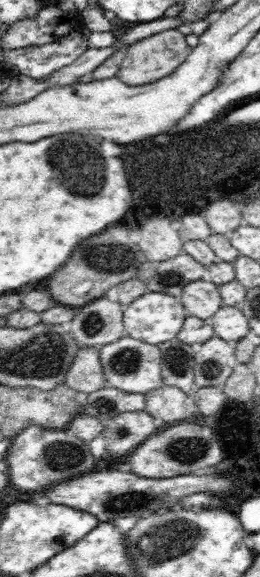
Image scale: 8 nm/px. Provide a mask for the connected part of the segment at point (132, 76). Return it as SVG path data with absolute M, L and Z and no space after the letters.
M178 29L163 30L131 44L121 62L120 70L116 72L116 77L128 86L140 86L156 82L170 74L179 64L182 64L190 51L191 48L186 43L185 36Z

